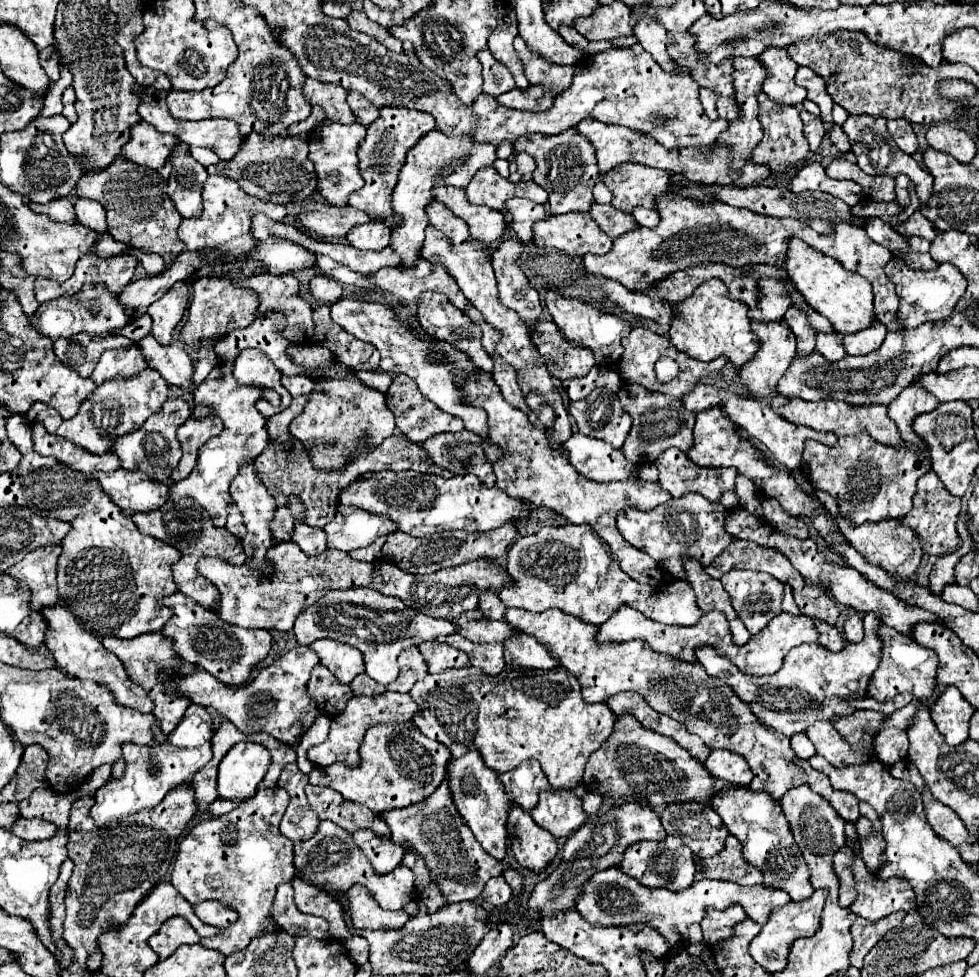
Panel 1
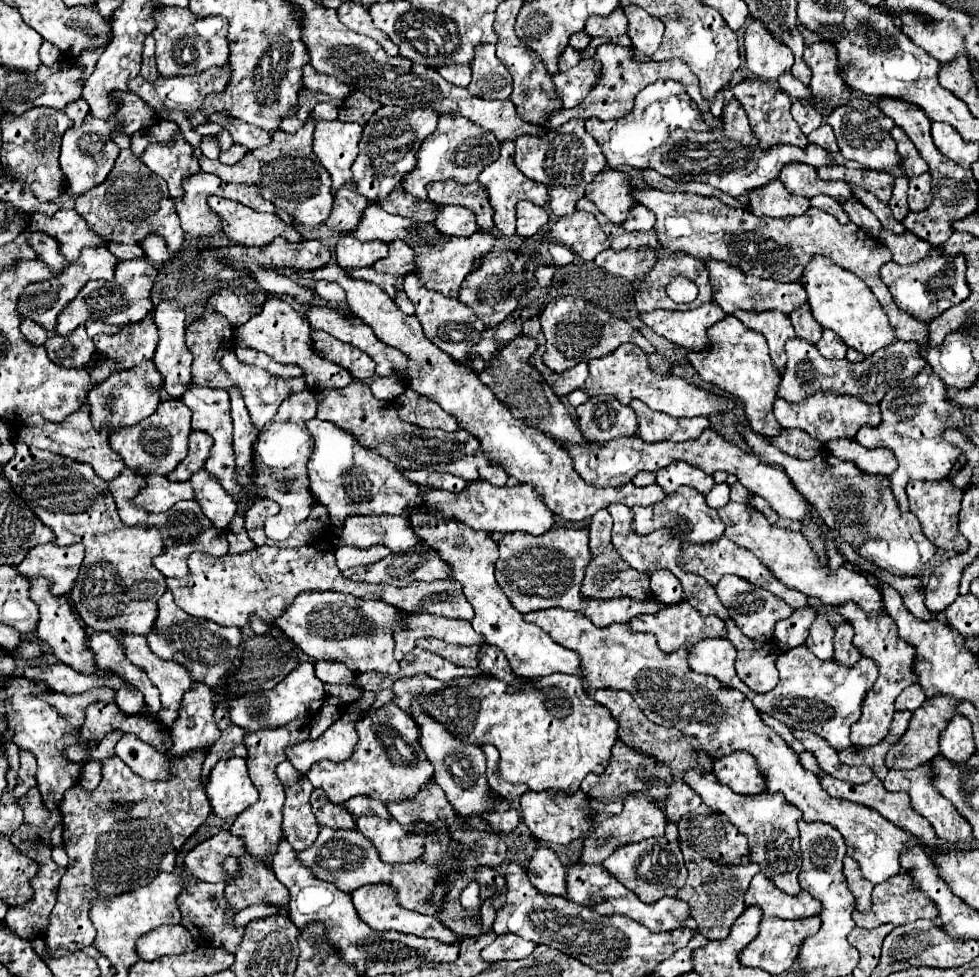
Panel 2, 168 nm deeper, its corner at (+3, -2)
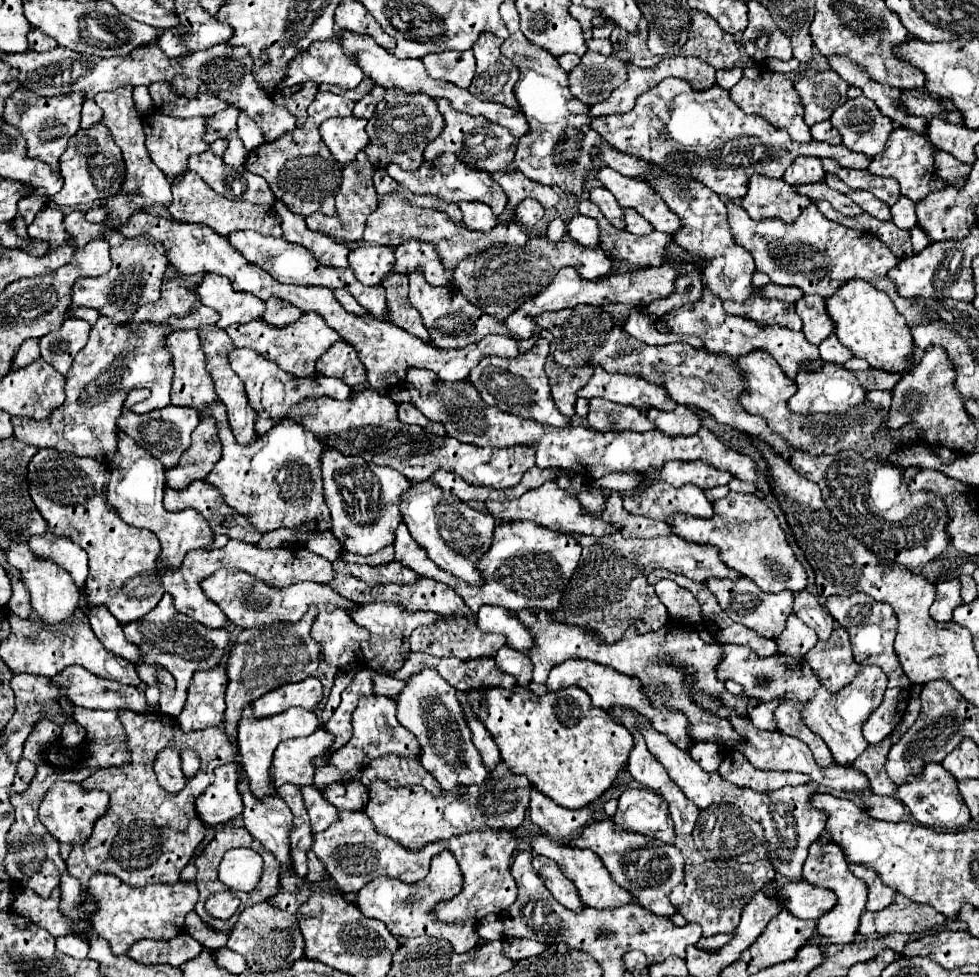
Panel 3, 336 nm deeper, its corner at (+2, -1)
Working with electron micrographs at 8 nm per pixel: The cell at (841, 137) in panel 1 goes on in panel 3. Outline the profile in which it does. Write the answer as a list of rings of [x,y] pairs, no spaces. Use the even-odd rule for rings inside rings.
[[[829,121],[813,125],[811,135],[813,135],[815,141],[823,141],[823,143],[829,143],[829,145],[841,145],[841,135],[837,133],[837,129]]]

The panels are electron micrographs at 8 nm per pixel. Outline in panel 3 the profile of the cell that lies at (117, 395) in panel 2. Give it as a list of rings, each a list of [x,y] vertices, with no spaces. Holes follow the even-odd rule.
[[[133,389],[133,391],[129,391],[129,395],[127,395],[127,399],[125,399],[123,405],[127,409],[131,409],[135,403],[139,403],[139,401],[143,401],[147,397],[149,397],[149,389]]]

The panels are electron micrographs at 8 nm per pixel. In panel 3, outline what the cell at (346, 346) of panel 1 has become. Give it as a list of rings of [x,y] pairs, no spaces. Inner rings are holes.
[[[345,341],[333,343],[317,359],[317,371],[327,377],[339,377],[353,389],[367,383],[365,365],[361,363],[357,351],[353,351],[353,347],[349,347]]]

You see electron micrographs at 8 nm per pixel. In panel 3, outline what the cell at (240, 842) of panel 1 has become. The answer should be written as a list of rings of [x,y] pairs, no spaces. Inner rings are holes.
[[[245,707],[241,723],[239,723],[239,753],[241,753],[241,767],[249,777],[249,787],[255,799],[265,799],[275,793],[273,777],[271,777],[271,763],[273,763],[273,753],[277,745],[285,739],[291,737],[307,737],[319,727],[317,715],[313,711],[305,709],[289,709],[281,715],[265,717],[265,719],[255,719],[251,713],[251,707]]]

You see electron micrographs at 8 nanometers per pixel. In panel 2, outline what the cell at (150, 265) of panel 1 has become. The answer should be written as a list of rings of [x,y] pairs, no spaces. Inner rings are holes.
[[[110,242],[108,248],[110,248],[110,252],[116,258],[140,258],[140,256],[144,256],[138,246],[126,246],[126,244],[114,244],[114,242]]]

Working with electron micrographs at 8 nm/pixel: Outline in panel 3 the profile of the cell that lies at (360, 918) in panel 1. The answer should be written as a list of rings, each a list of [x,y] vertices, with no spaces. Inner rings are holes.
[[[441,851],[441,855],[433,857],[431,871],[423,881],[419,881],[415,885],[405,885],[397,879],[377,877],[357,893],[357,907],[365,917],[371,917],[371,919],[385,923],[385,927],[397,939],[433,935],[433,937],[447,939],[457,953],[465,953],[477,945],[475,923],[467,921],[467,923],[453,923],[451,925],[451,923],[441,923],[431,915],[431,907],[443,899],[451,899],[457,891],[461,891],[461,883],[463,883],[463,875],[459,871],[455,857],[449,851]]]

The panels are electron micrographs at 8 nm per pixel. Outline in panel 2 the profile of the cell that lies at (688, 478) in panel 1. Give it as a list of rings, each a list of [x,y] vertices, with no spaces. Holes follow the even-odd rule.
[[[672,462],[668,468],[662,468],[656,474],[656,482],[666,494],[676,492],[680,486],[690,486],[706,496],[714,486],[714,478],[710,474],[704,474],[700,468],[684,462]]]

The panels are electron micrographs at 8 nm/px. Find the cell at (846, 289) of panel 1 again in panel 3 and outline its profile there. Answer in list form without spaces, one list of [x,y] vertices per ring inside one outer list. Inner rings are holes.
[[[849,279],[833,293],[833,297],[825,299],[825,305],[829,319],[835,323],[837,339],[851,349],[855,357],[865,359],[873,369],[903,371],[907,367],[907,357],[911,351],[915,353],[911,331],[885,293],[863,279]]]

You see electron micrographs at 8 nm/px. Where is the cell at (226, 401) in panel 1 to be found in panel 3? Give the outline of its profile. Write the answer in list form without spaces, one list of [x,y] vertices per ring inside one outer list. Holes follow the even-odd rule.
[[[233,349],[229,353],[229,363],[231,363],[231,369],[245,383],[245,393],[247,393],[249,405],[257,411],[257,415],[267,413],[275,421],[279,421],[281,417],[285,417],[287,411],[289,411],[289,407],[301,403],[307,397],[329,395],[333,399],[347,399],[349,393],[351,393],[351,389],[345,387],[345,383],[341,383],[341,379],[337,379],[337,377],[325,377],[325,375],[313,373],[309,377],[299,379],[299,377],[293,377],[293,375],[287,375],[273,361],[267,361],[265,357],[261,357],[259,353],[255,353],[251,349]]]

